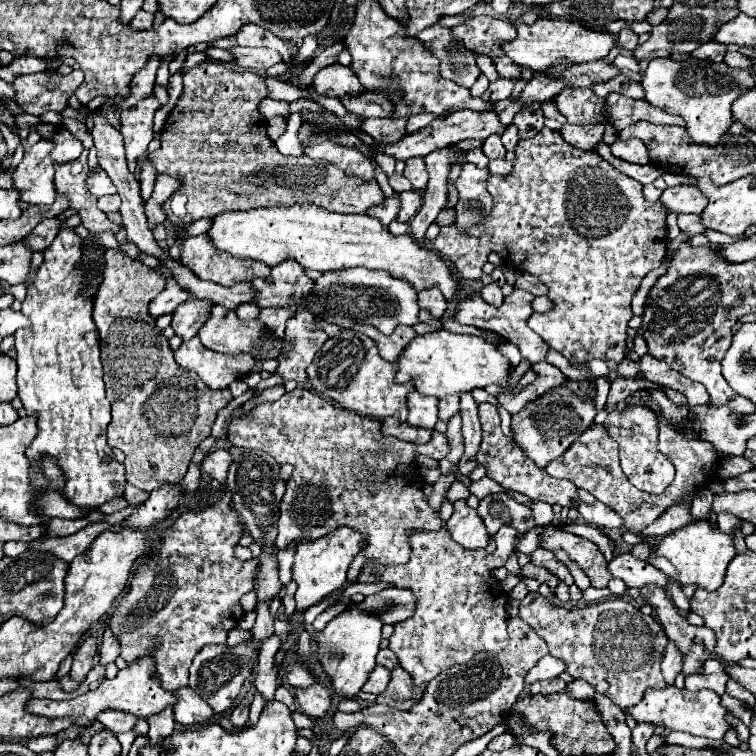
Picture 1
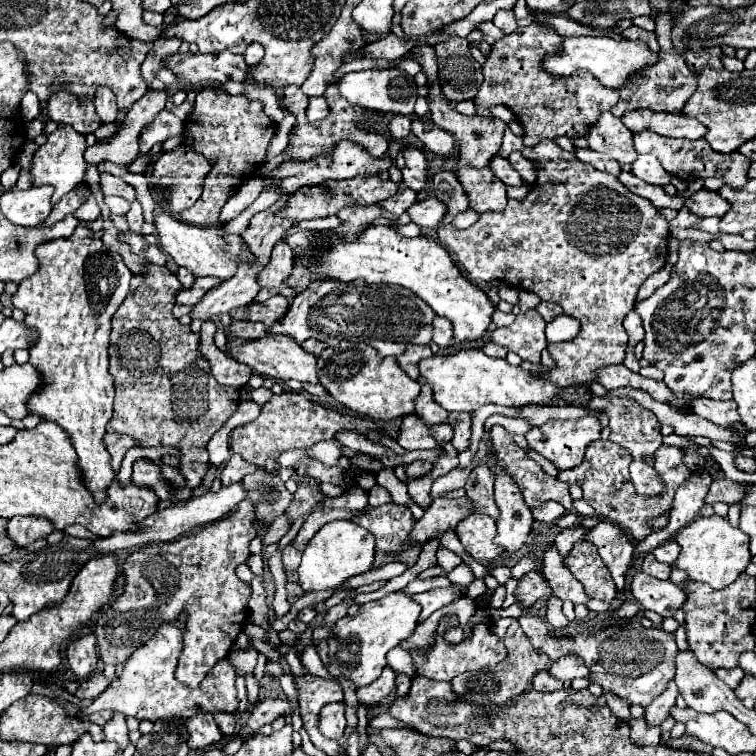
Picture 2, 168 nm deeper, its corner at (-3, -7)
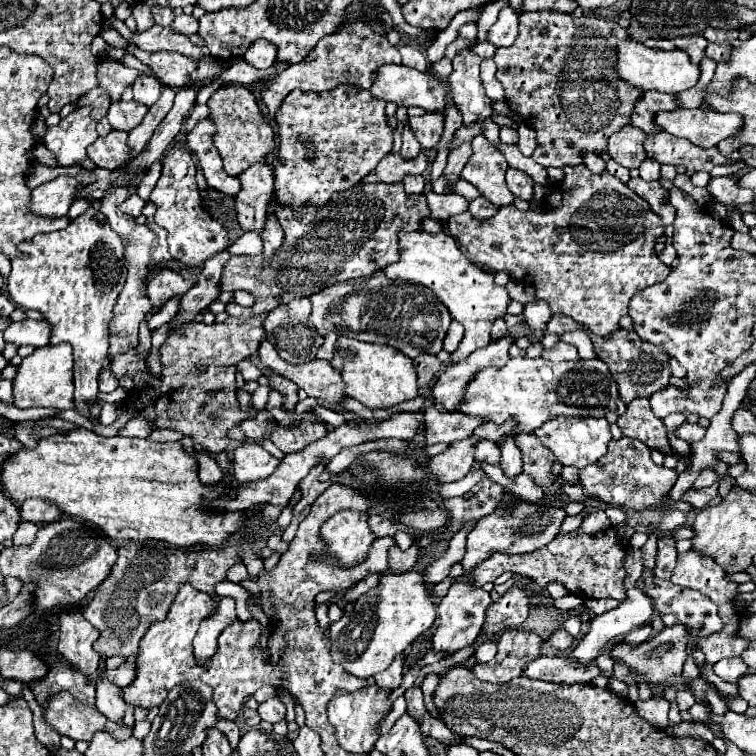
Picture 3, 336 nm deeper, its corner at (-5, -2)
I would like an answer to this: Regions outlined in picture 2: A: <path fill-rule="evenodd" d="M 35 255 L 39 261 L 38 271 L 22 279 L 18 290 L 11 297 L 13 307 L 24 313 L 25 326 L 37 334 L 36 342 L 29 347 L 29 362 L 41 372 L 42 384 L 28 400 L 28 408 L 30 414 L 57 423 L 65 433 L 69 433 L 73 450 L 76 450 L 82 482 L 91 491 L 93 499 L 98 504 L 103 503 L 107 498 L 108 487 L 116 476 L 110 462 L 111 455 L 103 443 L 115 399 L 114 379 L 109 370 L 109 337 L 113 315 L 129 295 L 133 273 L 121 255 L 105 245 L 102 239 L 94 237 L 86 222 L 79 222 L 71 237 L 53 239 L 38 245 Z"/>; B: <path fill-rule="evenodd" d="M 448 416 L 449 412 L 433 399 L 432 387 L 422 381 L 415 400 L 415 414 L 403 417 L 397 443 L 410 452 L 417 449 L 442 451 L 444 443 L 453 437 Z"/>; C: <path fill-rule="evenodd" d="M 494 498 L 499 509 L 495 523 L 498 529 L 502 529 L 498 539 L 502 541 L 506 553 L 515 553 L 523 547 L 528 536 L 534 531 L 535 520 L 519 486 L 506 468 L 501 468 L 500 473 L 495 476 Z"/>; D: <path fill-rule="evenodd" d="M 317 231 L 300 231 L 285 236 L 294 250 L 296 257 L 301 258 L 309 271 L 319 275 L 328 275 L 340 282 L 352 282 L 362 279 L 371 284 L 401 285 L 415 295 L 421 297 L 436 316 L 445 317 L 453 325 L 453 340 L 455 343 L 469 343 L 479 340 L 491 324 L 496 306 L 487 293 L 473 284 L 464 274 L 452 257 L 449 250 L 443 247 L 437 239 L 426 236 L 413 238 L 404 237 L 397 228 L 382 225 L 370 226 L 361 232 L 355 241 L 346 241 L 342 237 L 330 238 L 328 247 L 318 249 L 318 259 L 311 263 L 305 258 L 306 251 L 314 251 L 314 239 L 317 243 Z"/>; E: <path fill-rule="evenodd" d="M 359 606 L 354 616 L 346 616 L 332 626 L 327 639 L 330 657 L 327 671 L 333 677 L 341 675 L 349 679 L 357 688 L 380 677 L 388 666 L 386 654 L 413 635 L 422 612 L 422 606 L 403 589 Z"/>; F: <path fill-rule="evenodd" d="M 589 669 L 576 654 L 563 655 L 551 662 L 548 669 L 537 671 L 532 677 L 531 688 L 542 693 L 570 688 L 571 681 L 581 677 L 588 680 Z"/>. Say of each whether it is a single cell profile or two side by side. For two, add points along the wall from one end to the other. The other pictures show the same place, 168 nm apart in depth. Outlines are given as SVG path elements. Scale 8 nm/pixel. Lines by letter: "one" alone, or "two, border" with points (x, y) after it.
A: one
B: two, border (415, 414), (428, 425), (446, 422)
C: one
D: one
E: one
F: two, border (548, 669), (553, 676), (570, 682)

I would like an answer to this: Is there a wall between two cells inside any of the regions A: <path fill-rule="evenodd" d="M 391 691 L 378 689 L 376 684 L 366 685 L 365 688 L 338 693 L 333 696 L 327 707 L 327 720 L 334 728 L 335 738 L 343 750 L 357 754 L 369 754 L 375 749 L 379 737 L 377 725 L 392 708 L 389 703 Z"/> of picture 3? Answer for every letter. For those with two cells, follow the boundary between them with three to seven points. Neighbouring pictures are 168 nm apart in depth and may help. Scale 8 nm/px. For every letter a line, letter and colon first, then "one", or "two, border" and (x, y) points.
A: one

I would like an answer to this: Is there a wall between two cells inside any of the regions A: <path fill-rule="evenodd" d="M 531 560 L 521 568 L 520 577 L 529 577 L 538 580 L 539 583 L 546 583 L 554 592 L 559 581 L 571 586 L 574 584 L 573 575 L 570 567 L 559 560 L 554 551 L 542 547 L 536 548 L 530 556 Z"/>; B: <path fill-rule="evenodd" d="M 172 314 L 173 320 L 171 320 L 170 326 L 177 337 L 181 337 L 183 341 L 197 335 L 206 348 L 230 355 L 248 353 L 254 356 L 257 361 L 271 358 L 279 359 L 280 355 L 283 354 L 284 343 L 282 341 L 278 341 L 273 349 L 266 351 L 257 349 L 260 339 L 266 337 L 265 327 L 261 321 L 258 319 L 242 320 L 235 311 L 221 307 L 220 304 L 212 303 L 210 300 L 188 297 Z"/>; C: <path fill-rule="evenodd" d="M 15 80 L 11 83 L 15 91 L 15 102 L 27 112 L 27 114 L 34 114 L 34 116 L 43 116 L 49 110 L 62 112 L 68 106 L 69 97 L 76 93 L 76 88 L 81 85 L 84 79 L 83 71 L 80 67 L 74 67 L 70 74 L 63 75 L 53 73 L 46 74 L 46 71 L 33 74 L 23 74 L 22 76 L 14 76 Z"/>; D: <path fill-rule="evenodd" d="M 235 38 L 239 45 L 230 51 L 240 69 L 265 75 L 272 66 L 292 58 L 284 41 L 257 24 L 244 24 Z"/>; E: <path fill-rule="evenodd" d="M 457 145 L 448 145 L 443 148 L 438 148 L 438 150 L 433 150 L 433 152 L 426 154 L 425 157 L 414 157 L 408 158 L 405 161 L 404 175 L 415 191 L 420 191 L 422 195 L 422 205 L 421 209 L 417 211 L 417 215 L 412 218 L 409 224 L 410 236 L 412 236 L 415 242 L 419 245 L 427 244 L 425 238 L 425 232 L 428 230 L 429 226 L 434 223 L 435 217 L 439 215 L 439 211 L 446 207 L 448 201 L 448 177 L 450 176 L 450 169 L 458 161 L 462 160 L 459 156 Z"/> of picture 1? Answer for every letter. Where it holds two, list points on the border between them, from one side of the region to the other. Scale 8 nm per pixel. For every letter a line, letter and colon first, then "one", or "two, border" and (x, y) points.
A: two, border (529, 561), (546, 567), (558, 581)
B: two, border (212, 303), (208, 317), (197, 329), (196, 334)
C: one
D: two, border (237, 45), (272, 48), (278, 51), (284, 60)
E: two, border (423, 157), (427, 182), (424, 190), (421, 192)

